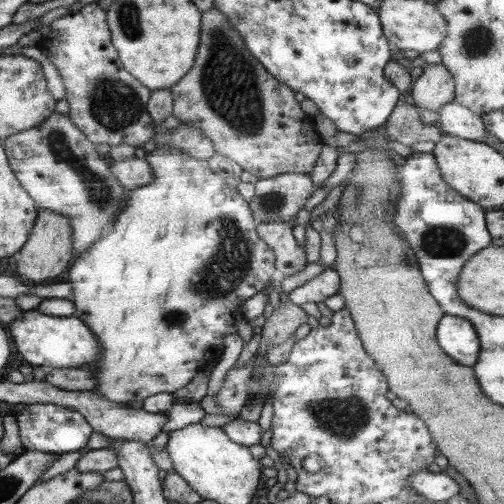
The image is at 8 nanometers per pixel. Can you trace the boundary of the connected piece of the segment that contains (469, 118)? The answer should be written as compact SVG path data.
M454 101L444 105L437 113L437 126L443 134L482 143L490 139L481 116Z

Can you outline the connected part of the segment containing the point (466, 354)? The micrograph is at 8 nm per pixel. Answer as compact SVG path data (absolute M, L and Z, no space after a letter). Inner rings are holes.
M445 314L438 326L440 349L464 366L474 366L482 351L478 331L470 320Z

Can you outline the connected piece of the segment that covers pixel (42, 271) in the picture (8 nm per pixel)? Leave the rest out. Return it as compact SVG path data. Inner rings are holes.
M40 208L39 218L40 220L36 220L36 226L32 228L32 238L27 240L16 258L20 276L32 285L42 285L42 282L56 280L62 272L68 270L68 266L74 258L74 254L72 254L74 233L68 216Z

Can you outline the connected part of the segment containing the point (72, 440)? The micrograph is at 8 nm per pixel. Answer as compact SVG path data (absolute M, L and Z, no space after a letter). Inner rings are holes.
M30 404L26 405L20 414L12 417L15 417L20 423L20 438L25 450L58 455L65 452L79 452L88 444L90 434L94 431L83 413L76 412L74 408L68 408L64 405Z

